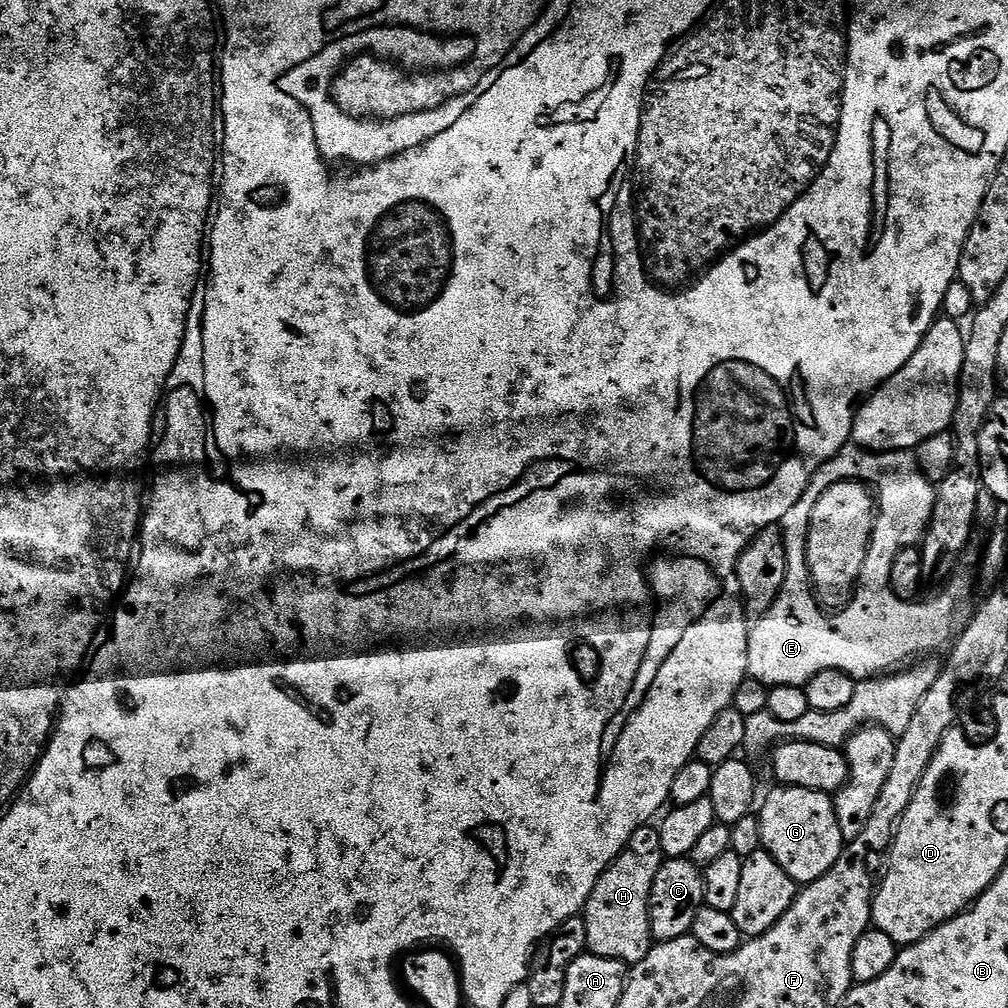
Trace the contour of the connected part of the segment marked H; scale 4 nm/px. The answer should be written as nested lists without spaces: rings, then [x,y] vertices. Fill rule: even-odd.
[[[645,826],[637,830],[630,838],[630,842],[621,850],[618,859],[601,874],[582,909],[588,939],[587,951],[591,955],[614,958],[629,966],[642,962],[642,958],[646,958],[646,954],[652,949],[654,943],[648,917],[648,903],[654,886],[654,878],[658,878],[658,870],[664,864],[665,859],[659,827]]]

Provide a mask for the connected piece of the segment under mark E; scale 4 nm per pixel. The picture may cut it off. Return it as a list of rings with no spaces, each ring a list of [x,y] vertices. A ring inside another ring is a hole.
[[[852,446],[829,460],[816,473],[812,483],[804,491],[804,497],[784,515],[782,531],[786,550],[785,581],[782,582],[781,592],[770,606],[769,612],[751,625],[748,633],[748,676],[753,680],[761,680],[763,684],[769,686],[803,686],[810,682],[810,678],[814,678],[814,674],[822,670],[842,670],[859,682],[891,673],[917,658],[928,658],[936,654],[932,652],[943,653],[955,641],[969,615],[968,603],[972,600],[971,582],[966,577],[960,576],[961,574],[953,575],[952,579],[943,585],[942,590],[937,591],[940,593],[933,600],[920,598],[915,602],[898,599],[891,590],[890,582],[890,570],[894,566],[894,558],[898,558],[898,554],[904,548],[911,548],[923,541],[924,534],[932,523],[935,501],[936,488],[918,471],[915,459],[908,452],[869,452]],[[840,480],[861,480],[865,485],[870,486],[877,497],[884,496],[884,501],[881,499],[878,504],[876,526],[872,530],[872,546],[868,549],[868,563],[862,570],[852,601],[843,610],[828,615],[816,603],[813,589],[810,587],[808,523],[820,493]]]

